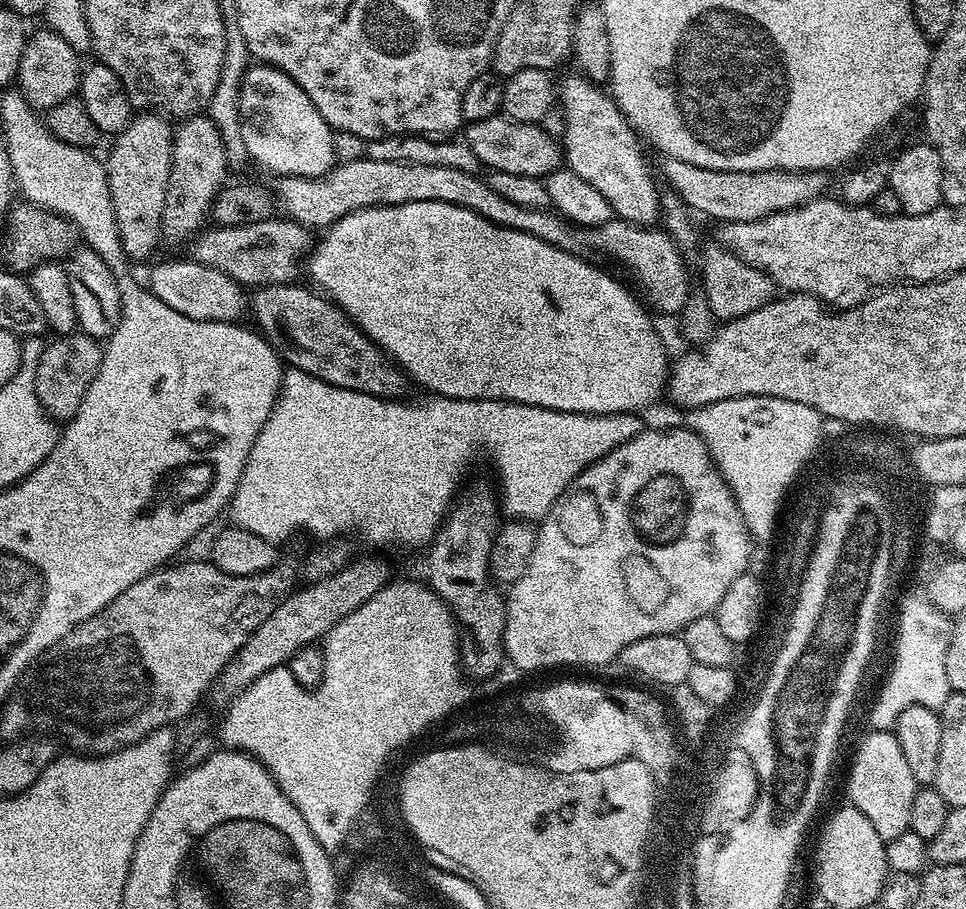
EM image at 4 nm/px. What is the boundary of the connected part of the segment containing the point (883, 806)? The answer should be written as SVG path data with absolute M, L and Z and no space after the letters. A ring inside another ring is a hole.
M872 730L869 733L869 736L857 746L852 769L848 772L847 803L866 814L866 819L874 825L878 838L887 842L908 831L910 809L918 785L906 757L902 754L902 746L898 746L895 731Z

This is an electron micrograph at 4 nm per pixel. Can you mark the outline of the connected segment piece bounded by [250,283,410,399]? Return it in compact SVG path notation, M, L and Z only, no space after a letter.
M268 284L261 285L250 298L252 315L256 318L256 325L265 339L280 353L281 357L293 368L298 368L308 376L316 377L328 385L338 386L340 389L354 390L368 393L374 397L397 399L403 397L410 381L404 375L403 369L394 365L389 357L349 317L331 300L313 289L306 289L299 284Z

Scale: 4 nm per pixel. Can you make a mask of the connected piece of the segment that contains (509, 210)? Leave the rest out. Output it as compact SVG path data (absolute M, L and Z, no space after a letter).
M365 158L345 164L337 163L326 174L314 178L282 176L275 183L274 195L279 207L288 211L285 212L287 219L296 220L309 230L327 230L346 214L363 208L398 206L406 202L446 202L474 210L474 214L503 228L542 238L542 242L575 256L592 258L595 252L601 252L617 260L622 267L632 271L633 278L644 287L648 295L647 303L660 312L679 314L688 301L689 265L685 264L683 254L663 227L631 224L613 218L597 228L587 228L565 220L555 210L518 206L518 202L510 202L502 198L502 194L490 190L487 181L477 173L454 170L454 166L422 166L418 162L386 162Z

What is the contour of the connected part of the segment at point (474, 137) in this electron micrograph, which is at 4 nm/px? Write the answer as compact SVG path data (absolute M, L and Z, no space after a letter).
M497 114L482 122L468 124L466 135L470 150L474 150L485 169L493 172L546 178L562 164L562 148L557 137L548 136L547 130L540 124L523 124L517 120L509 120L503 114Z

